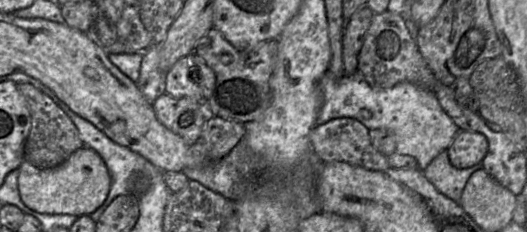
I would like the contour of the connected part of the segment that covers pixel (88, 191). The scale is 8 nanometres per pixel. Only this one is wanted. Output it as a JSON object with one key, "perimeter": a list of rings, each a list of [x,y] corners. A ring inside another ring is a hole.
{"perimeter":[[[87,146],[76,150],[54,168],[41,169],[23,161],[18,170],[18,189],[22,201],[42,214],[89,216],[103,205],[111,188],[111,177],[103,159]]]}

